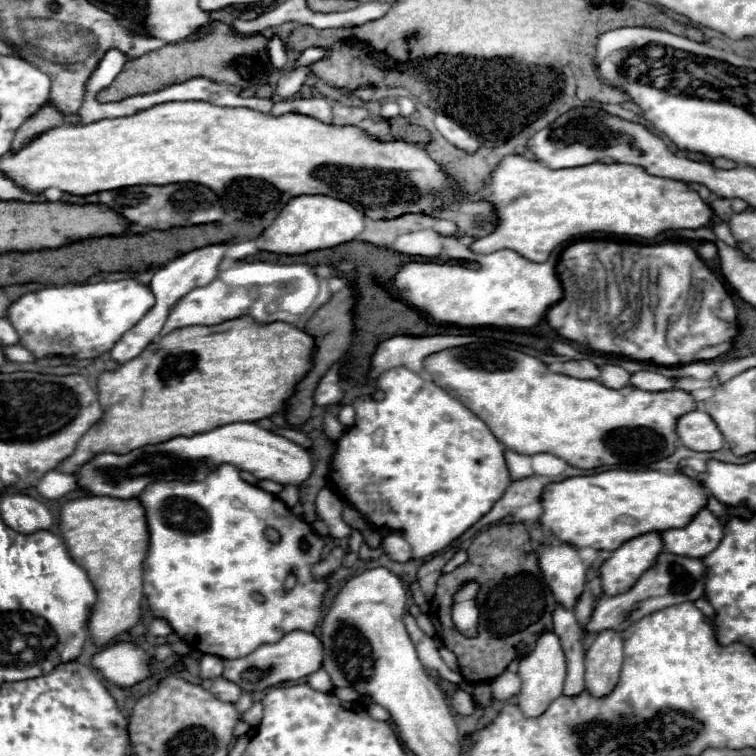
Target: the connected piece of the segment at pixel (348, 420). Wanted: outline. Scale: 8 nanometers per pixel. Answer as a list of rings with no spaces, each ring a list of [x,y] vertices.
[[[340,405],[340,411],[338,411],[338,421],[340,421],[346,429],[354,423],[354,409],[352,409],[352,405]]]

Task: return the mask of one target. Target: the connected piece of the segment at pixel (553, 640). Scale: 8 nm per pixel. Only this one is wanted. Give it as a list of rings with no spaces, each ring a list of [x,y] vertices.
[[[542,633],[536,641],[536,647],[532,653],[528,653],[518,663],[518,677],[522,681],[520,693],[518,693],[518,707],[528,717],[540,717],[548,705],[562,695],[564,677],[566,677],[566,661],[564,651],[560,645],[560,639],[554,633]]]

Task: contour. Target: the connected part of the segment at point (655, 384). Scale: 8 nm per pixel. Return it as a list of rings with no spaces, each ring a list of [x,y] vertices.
[[[638,371],[638,373],[632,373],[632,379],[630,379],[630,385],[638,387],[638,389],[644,389],[644,391],[668,391],[672,389],[672,379],[664,377],[664,375],[658,375],[654,371]]]

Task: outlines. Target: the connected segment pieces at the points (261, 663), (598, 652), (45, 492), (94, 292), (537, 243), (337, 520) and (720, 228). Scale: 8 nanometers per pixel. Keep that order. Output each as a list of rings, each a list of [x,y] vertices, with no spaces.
[[[292,631],[284,635],[284,639],[280,639],[278,643],[262,645],[242,659],[226,659],[222,677],[236,683],[248,693],[266,691],[268,687],[280,685],[284,681],[300,681],[302,677],[308,677],[310,673],[318,671],[322,667],[322,657],[324,657],[324,647],[316,635],[306,631]]]
[[[602,631],[586,651],[586,691],[592,697],[612,693],[620,679],[622,637],[616,631]]]
[[[48,471],[36,487],[36,491],[44,499],[60,499],[74,489],[76,489],[76,477],[74,475],[64,475],[60,471]]]
[[[135,278],[62,287],[50,285],[12,303],[8,319],[20,335],[20,345],[30,349],[38,359],[48,353],[64,359],[92,359],[110,351],[114,343],[154,307],[154,303],[156,297],[150,287],[138,283]]]
[[[506,155],[490,173],[482,201],[492,203],[498,225],[494,233],[472,243],[474,253],[512,249],[544,263],[564,241],[588,233],[614,233],[652,239],[666,229],[698,229],[710,223],[710,207],[686,183],[648,175],[636,165],[592,163],[572,169],[548,169],[522,155]]]
[[[320,489],[320,493],[316,495],[316,513],[328,525],[332,537],[350,535],[350,527],[342,521],[342,509],[344,501],[338,495],[334,495],[330,489]]]
[[[715,223],[713,226],[713,231],[718,239],[729,244],[736,244],[734,238],[732,237],[732,234],[730,233],[730,229],[727,223]]]

